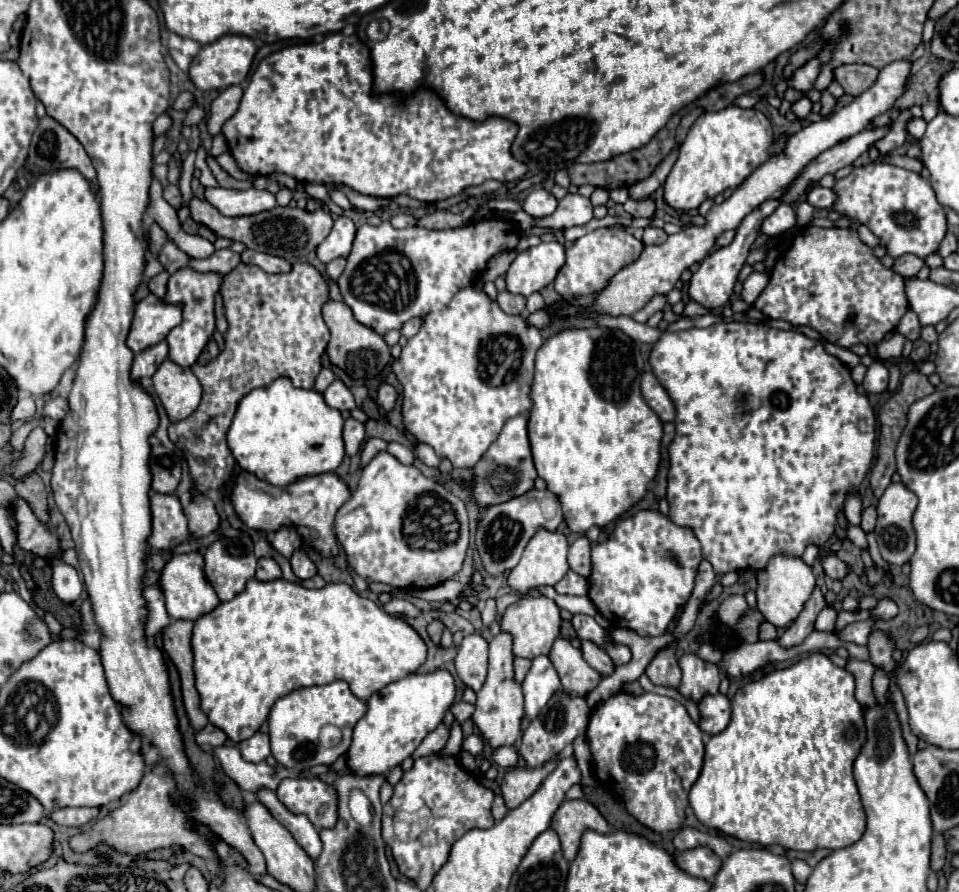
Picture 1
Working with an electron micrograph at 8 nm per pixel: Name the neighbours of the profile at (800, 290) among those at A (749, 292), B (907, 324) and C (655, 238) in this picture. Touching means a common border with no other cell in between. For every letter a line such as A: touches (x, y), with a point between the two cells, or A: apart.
A: touches (763, 289)
B: touches (900, 318)
C: apart

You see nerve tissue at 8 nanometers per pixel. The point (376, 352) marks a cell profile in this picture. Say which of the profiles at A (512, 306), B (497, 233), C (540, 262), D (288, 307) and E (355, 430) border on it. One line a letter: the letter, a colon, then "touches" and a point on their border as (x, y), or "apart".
A: apart
B: touches (359, 321)
C: apart
D: touches (325, 323)
E: apart

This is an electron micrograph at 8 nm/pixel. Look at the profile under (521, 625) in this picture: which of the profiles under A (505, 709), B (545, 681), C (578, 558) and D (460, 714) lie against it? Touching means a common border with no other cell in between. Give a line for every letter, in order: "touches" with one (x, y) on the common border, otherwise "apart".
A: touches (512, 641)
B: touches (539, 655)
C: apart
D: apart

